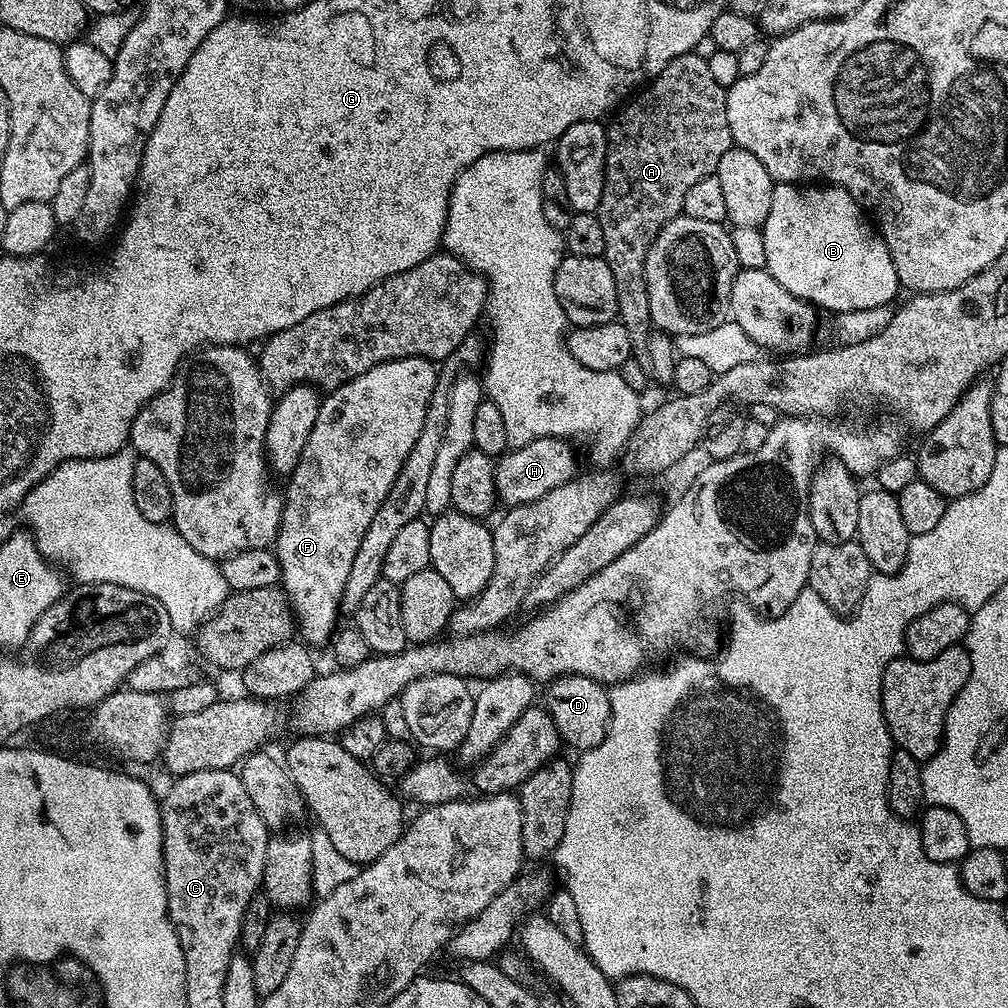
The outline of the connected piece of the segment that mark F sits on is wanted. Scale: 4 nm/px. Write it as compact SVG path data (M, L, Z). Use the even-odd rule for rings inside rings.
M421 356L387 360L366 370L366 374L358 374L358 378L331 389L320 401L314 430L310 430L310 438L306 438L306 446L302 446L302 458L298 458L298 466L294 466L286 480L288 493L284 496L284 513L278 516L280 529L274 545L280 567L279 583L288 596L295 631L305 645L327 645L337 631L336 619L342 616L340 599L346 578L350 578L354 554L358 554L358 546L362 546L370 518L374 518L378 506L386 502L386 494L390 494L390 486L394 486L398 470L402 470L402 462L406 462L406 454L414 450L414 442L418 442L418 434L422 434L432 395L438 391L436 368L433 361Z

